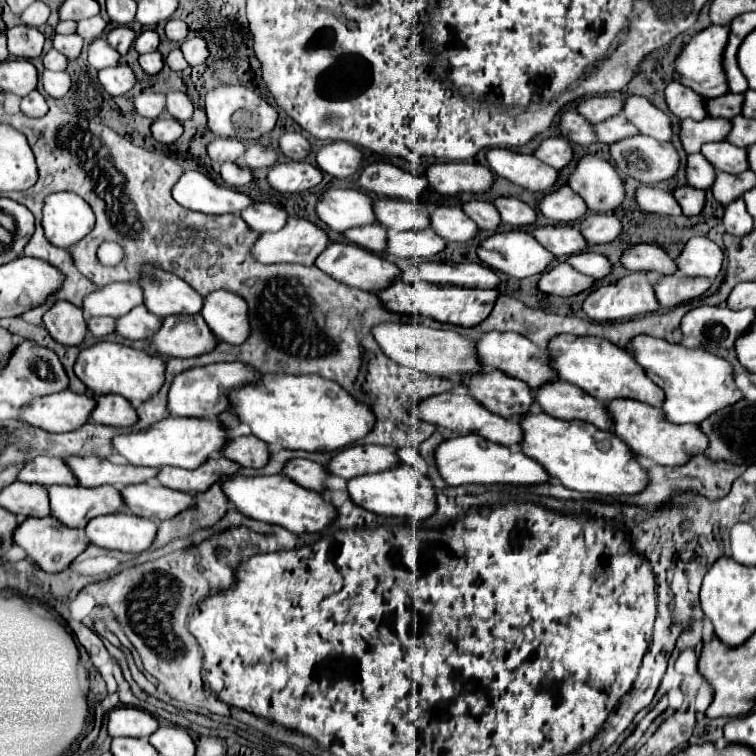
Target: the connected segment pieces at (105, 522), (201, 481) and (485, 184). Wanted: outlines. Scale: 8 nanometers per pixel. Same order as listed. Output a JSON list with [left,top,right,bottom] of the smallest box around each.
[[85,512,157,554],[157,456,239,492],[427,162,493,194]]

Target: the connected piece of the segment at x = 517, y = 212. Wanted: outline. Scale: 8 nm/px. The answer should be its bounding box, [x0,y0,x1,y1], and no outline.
[493,198,537,226]

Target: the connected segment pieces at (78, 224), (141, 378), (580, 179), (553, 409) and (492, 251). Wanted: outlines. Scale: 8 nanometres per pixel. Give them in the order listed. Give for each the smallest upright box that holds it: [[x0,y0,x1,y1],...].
[[43,192,95,248],[75,342,165,406],[569,156,623,212],[533,382,609,430],[477,230,555,278]]

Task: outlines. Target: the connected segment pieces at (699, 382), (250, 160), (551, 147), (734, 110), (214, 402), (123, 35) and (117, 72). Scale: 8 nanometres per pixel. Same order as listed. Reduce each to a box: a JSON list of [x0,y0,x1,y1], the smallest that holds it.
[[625,334,743,424],[243,142,277,170],[533,136,573,170],[705,92,743,120],[167,362,257,420],[105,26,135,54],[99,64,135,96]]

